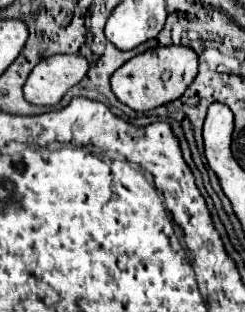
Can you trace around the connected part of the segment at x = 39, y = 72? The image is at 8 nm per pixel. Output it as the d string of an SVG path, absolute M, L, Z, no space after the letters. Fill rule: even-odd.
M75 53L51 55L35 65L23 91L35 105L57 105L61 97L87 75L89 63Z

